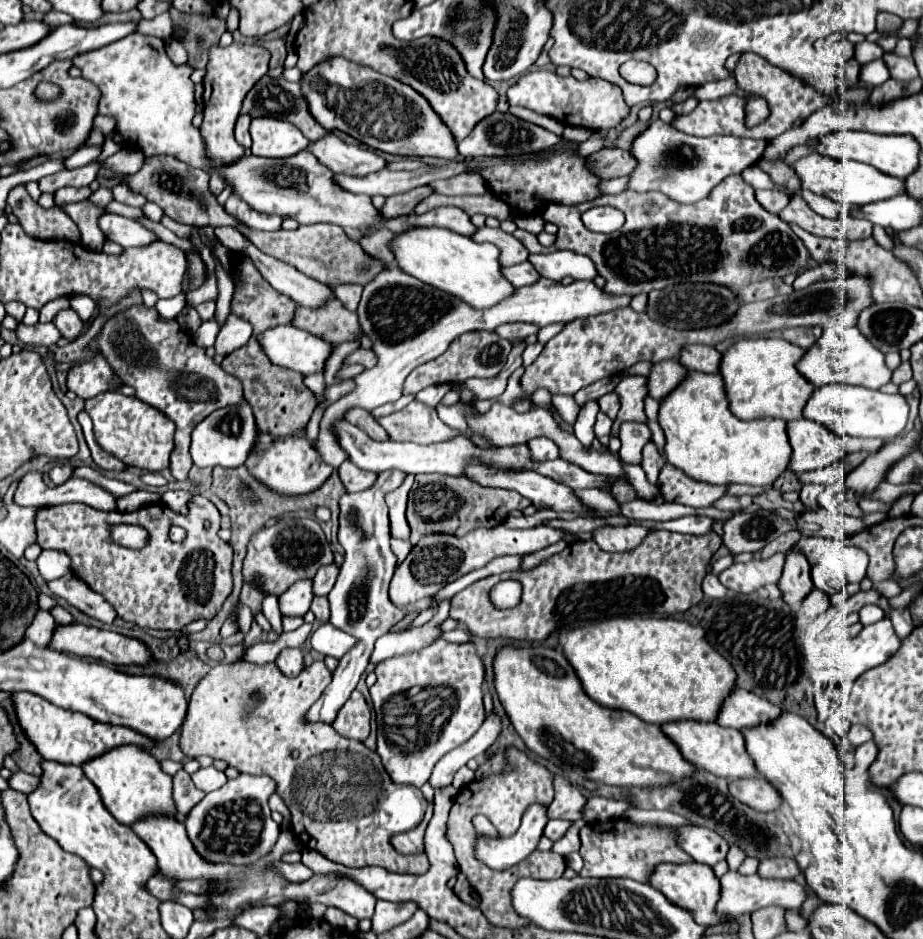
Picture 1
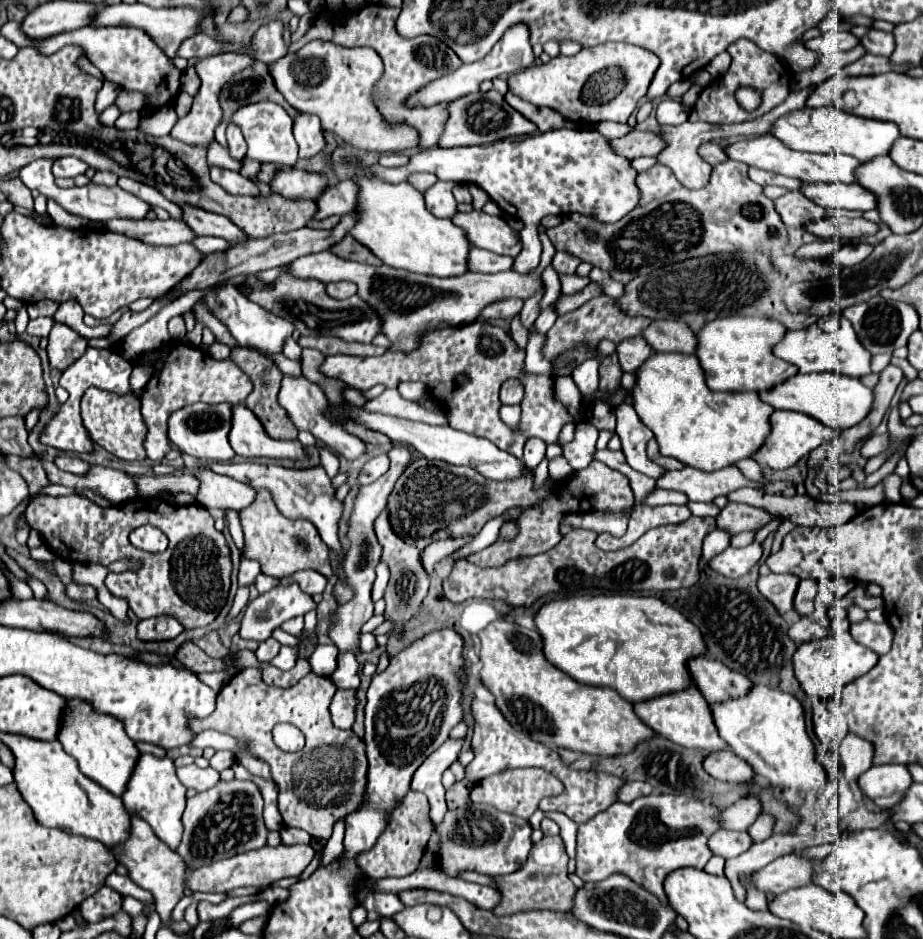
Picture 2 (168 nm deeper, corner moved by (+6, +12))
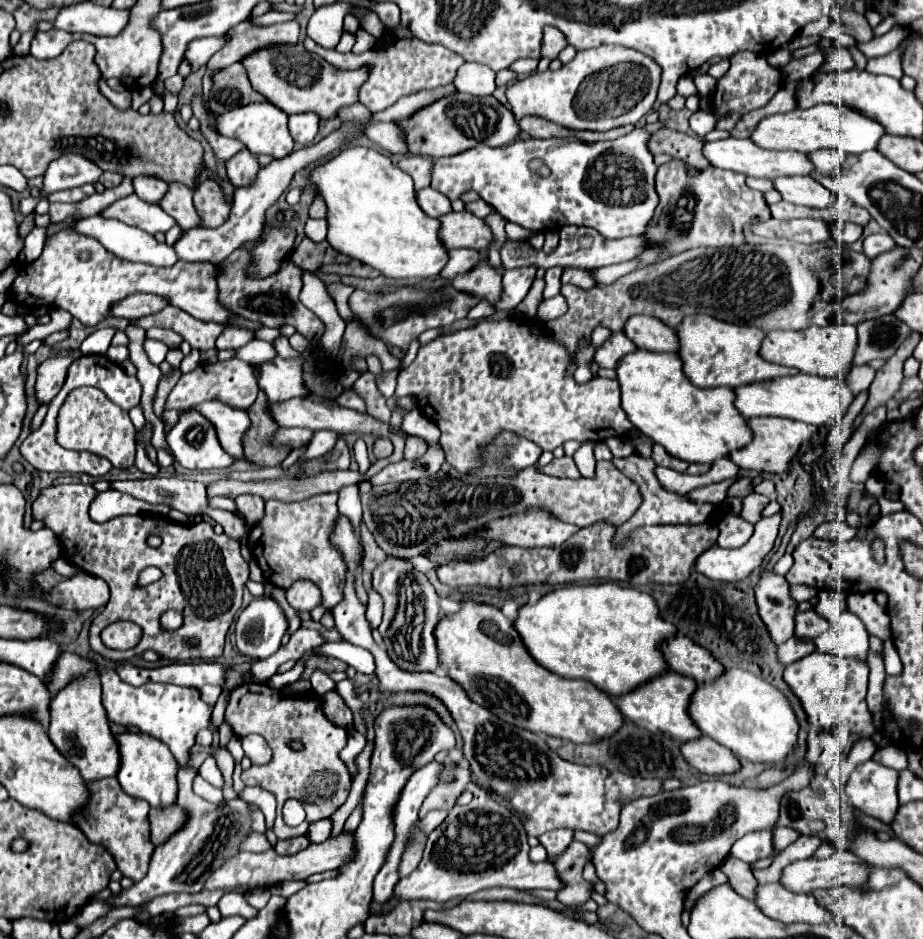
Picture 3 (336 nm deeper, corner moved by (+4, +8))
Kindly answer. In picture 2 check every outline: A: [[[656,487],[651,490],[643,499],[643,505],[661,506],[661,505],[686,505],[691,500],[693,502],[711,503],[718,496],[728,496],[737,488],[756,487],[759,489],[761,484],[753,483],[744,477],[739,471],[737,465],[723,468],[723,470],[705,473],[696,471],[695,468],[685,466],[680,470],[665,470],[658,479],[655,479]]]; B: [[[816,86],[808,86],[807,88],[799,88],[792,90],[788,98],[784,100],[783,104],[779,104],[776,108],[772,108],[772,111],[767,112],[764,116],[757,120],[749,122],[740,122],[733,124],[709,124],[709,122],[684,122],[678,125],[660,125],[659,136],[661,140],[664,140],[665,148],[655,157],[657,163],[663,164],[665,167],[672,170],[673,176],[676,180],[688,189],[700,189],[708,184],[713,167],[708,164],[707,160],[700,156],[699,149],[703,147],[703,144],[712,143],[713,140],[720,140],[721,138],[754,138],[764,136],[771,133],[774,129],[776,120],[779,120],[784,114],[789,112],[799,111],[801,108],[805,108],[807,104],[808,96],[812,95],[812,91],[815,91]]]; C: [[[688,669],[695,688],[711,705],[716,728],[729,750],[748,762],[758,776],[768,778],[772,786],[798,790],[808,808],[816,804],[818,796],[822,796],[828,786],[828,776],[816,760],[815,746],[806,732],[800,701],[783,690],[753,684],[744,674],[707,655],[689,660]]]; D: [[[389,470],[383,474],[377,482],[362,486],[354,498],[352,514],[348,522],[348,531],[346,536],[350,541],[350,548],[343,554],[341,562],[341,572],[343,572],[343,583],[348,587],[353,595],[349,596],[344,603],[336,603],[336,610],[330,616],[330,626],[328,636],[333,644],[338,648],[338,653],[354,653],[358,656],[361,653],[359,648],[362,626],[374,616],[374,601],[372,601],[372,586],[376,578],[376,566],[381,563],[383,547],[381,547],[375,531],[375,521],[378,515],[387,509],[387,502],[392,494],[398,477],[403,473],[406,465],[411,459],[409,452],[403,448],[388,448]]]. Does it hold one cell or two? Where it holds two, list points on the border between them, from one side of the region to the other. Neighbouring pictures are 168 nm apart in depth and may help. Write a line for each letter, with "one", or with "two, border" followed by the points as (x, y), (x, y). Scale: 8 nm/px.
A: two, border (656, 487), (681, 491), (688, 500)
B: one
C: two, border (753, 684), (746, 695), (729, 699), (726, 702), (710, 704)
D: one

